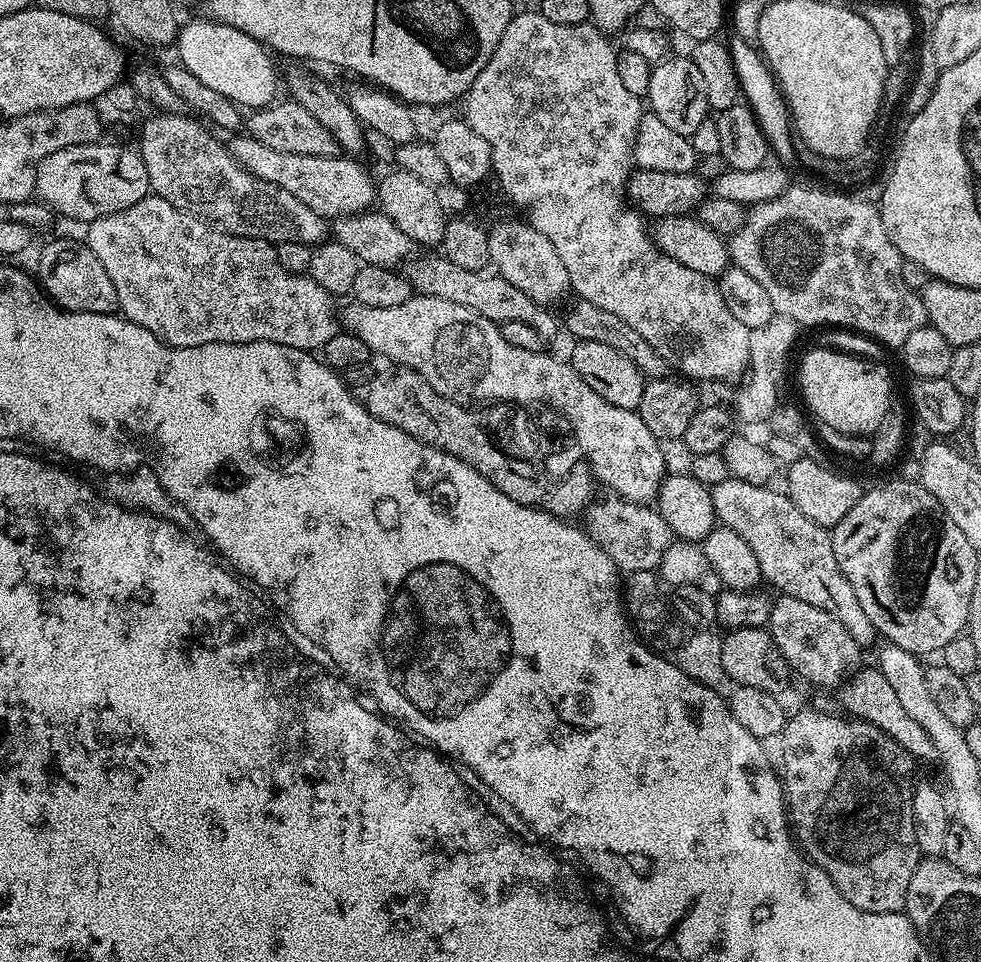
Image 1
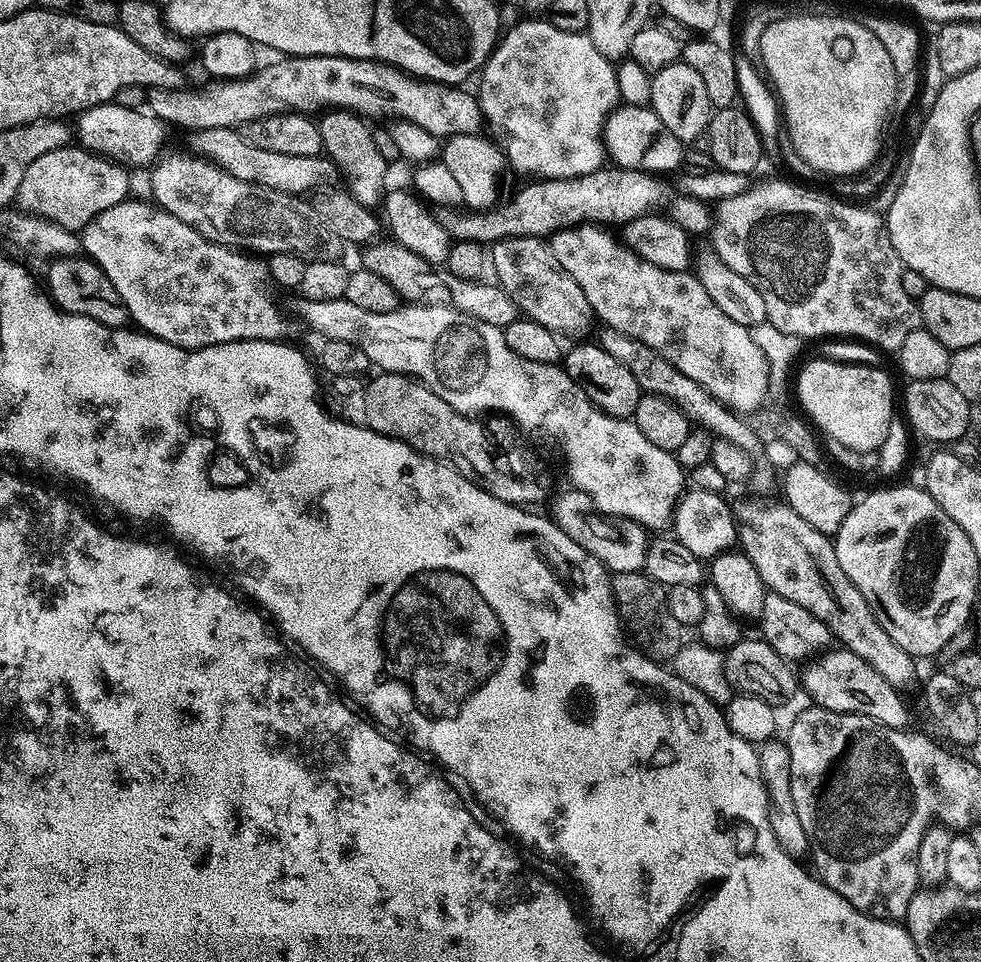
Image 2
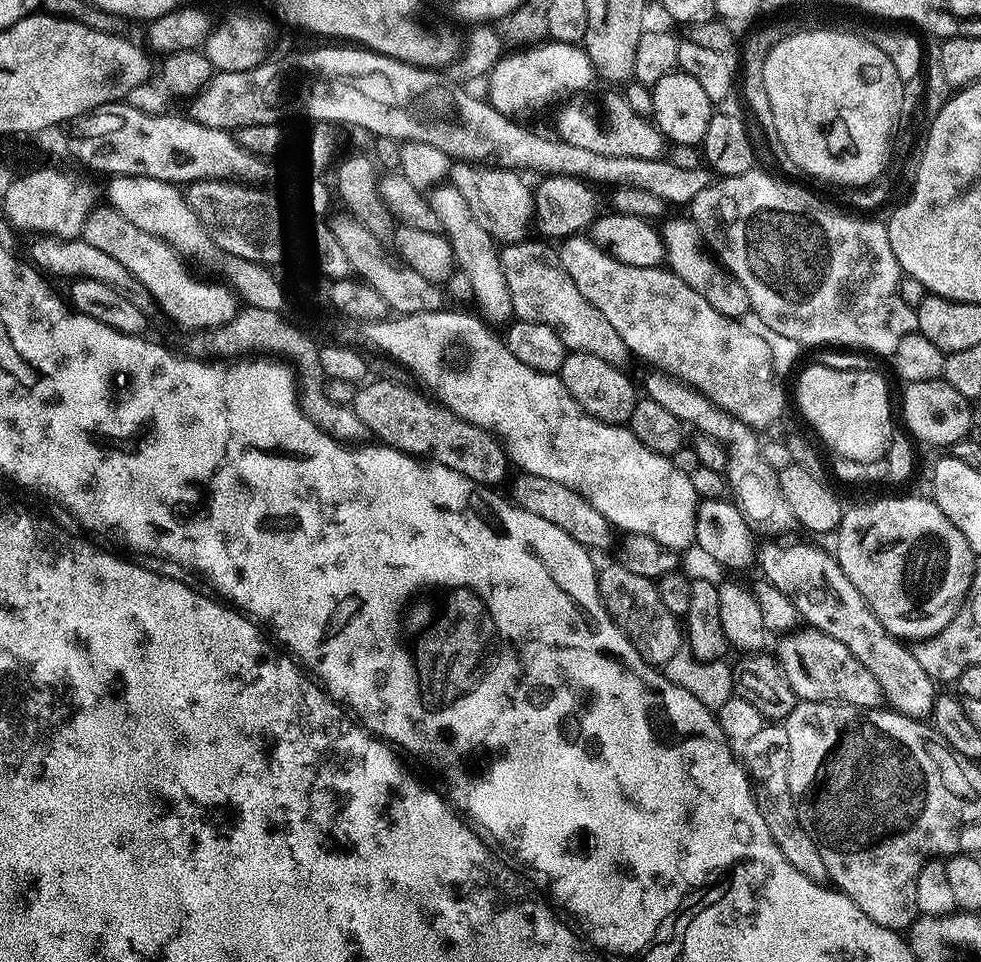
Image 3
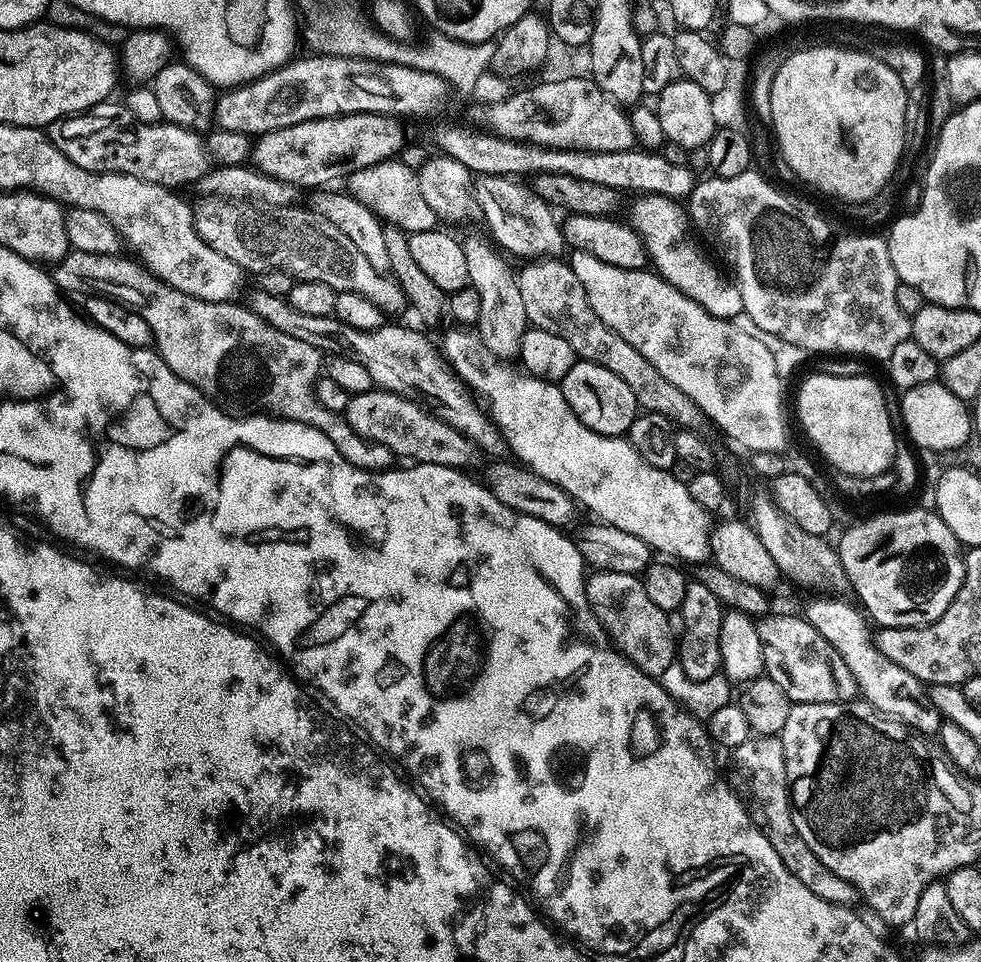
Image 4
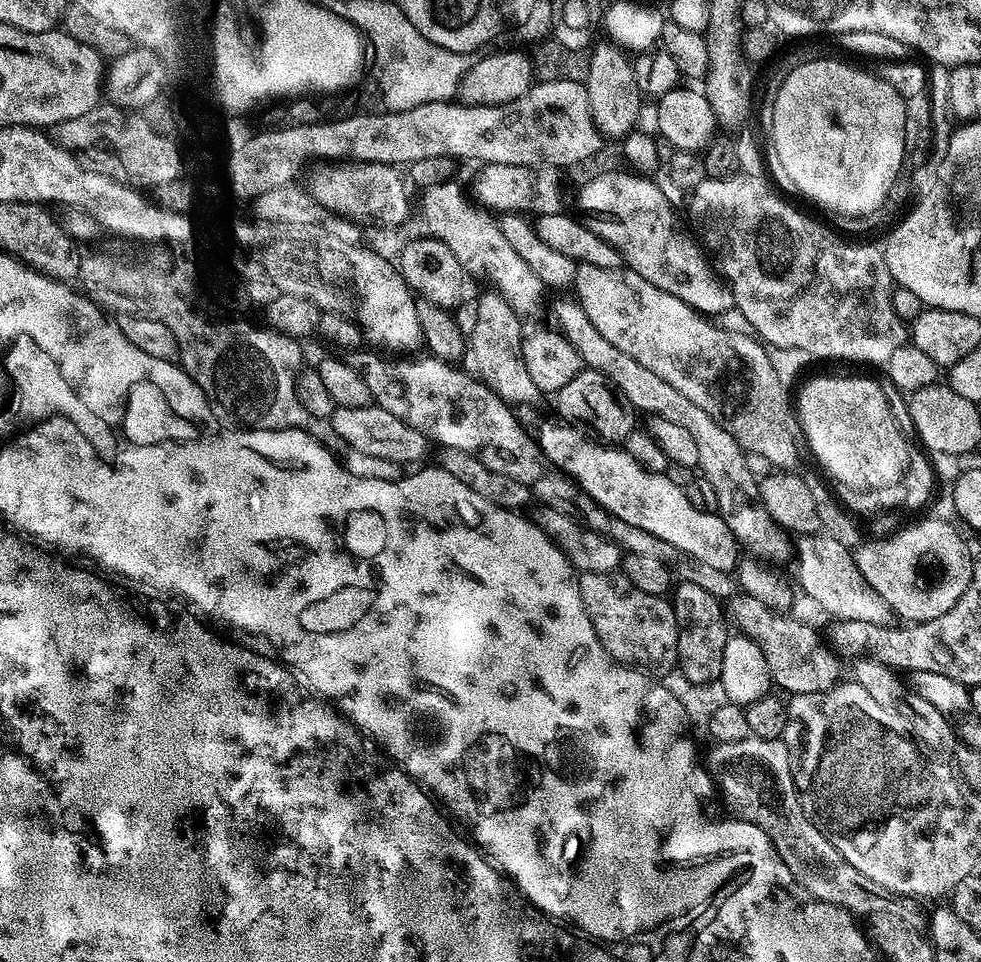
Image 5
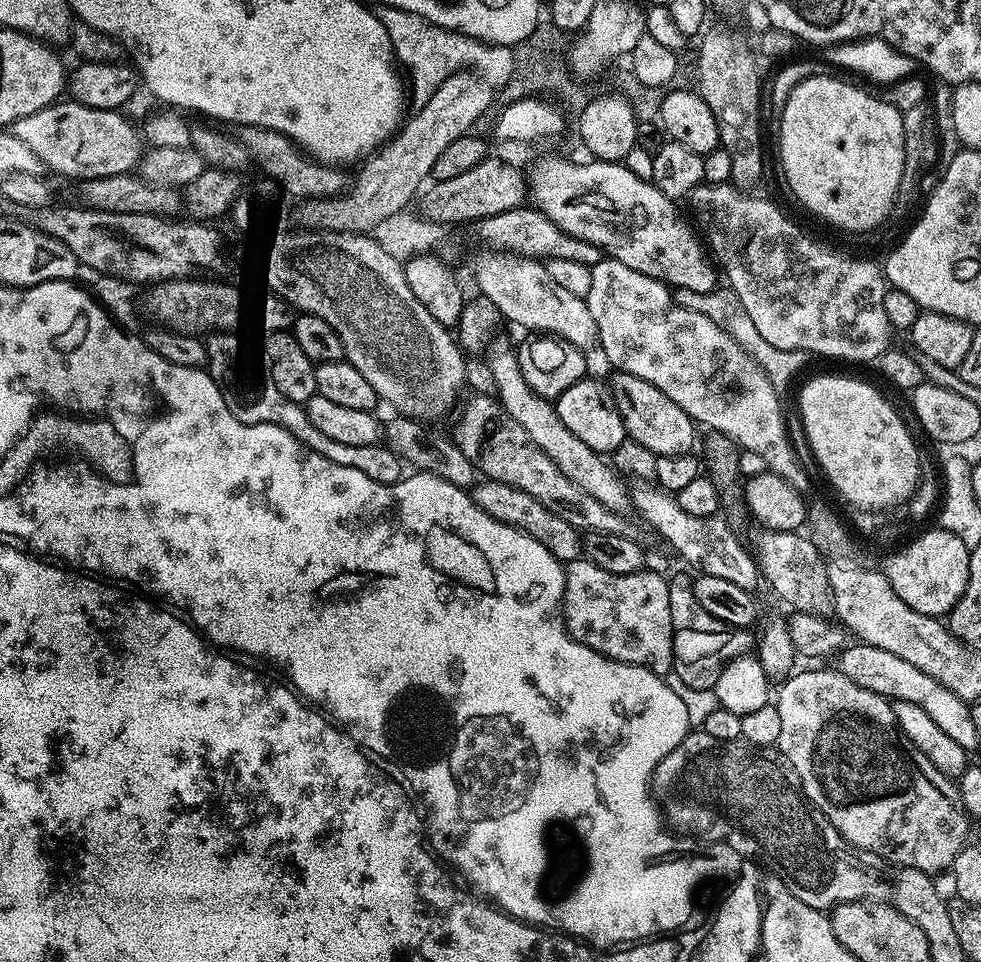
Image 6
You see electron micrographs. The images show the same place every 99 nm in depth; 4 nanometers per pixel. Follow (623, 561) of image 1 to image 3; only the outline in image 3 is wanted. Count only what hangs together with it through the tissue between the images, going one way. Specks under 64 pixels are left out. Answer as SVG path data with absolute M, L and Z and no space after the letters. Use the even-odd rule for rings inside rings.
M524 472L513 482L510 499L516 507L530 510L530 514L538 514L538 518L546 518L546 522L554 522L554 526L566 530L566 534L570 534L574 542L583 544L589 550L606 548L612 542L612 523L601 512L594 510L594 506L584 495L570 490L570 486L562 486L562 482Z

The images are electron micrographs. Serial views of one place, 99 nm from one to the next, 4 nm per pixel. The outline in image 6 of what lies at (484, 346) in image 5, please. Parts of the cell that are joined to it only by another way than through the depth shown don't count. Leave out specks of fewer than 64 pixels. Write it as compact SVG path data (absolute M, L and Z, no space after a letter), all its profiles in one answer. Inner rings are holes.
M500 348L492 357L487 357L486 362L490 366L490 374L494 374L495 395L498 397L501 406L530 434L534 446L538 446L554 462L562 474L566 474L572 482L578 482L582 490L598 498L602 506L615 512L624 512L630 504L630 490L620 482L621 475L613 468L601 453L590 450L586 442L582 442L572 431L566 427L566 422L558 418L556 406L553 401L547 400L545 396L539 396L526 382L526 378L520 369L520 363L513 349Z

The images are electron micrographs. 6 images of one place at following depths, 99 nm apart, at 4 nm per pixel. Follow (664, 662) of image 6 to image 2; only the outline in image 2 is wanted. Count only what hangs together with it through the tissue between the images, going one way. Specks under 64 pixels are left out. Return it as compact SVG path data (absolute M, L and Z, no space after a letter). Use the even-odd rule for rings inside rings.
M643 571L615 573L611 577L611 582L616 613L620 616L623 631L631 637L635 647L654 661L671 661L682 643L680 637L682 625L678 622L678 618L674 618L674 614L670 614L665 589L645 576Z

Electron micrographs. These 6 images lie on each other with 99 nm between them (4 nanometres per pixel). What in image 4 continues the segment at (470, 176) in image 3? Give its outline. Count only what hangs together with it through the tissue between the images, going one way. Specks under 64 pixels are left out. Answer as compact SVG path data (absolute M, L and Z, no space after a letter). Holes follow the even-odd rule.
M480 176L475 181L474 191L480 203L480 215L483 223L488 223L487 235L494 241L495 247L509 257L525 256L523 259L528 262L563 257L563 252L566 252L564 229L558 216L556 220L557 213L531 187L526 188L522 184L511 176Z

